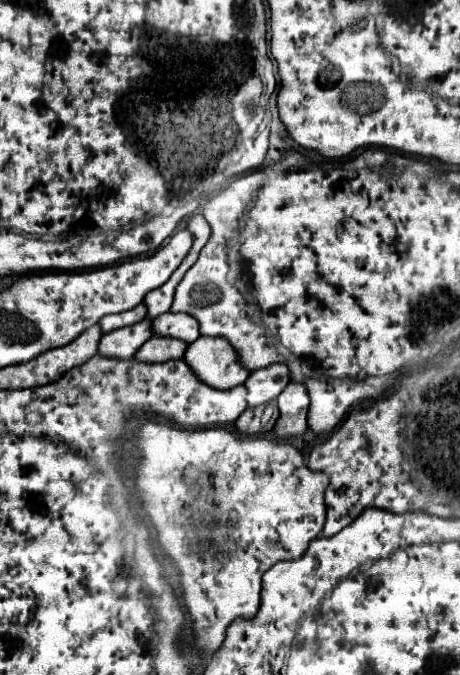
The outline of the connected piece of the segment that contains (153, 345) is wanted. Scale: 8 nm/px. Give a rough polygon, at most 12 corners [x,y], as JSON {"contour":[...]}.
{"contour":[[152,336],[136,360],[166,362],[182,358],[188,344],[178,338]]}

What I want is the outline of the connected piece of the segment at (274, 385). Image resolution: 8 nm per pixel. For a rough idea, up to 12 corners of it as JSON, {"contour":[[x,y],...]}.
{"contour":[[286,364],[254,370],[248,406],[280,396],[290,382]]}

